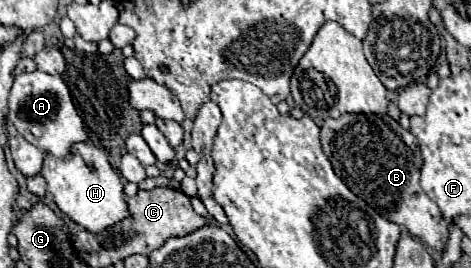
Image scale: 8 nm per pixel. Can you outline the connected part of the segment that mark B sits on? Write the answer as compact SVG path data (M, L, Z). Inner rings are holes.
M344 114L338 120L328 118L324 120L320 128L320 142L328 156L328 160L334 166L334 172L340 176L340 180L356 194L360 196L370 208L380 212L386 220L392 220L398 226L404 226L414 238L422 240L426 246L442 252L448 242L448 222L444 220L440 208L426 196L426 192L420 186L420 168L422 168L422 156L418 140L412 136L410 130L404 130L396 120L392 120L388 114Z

